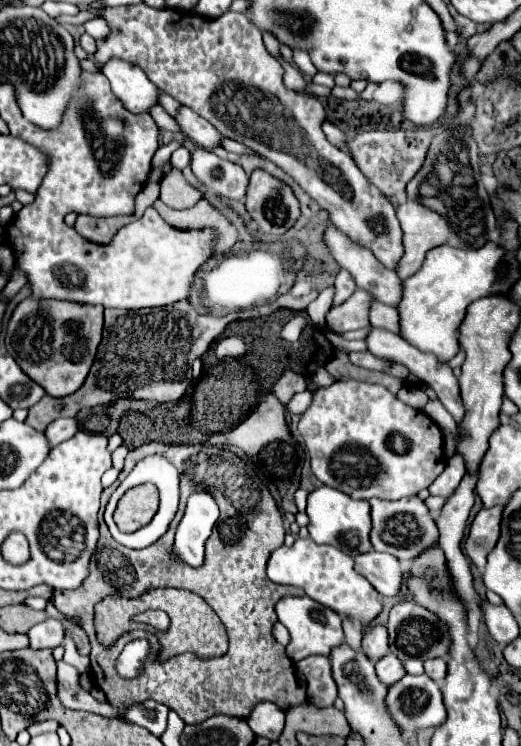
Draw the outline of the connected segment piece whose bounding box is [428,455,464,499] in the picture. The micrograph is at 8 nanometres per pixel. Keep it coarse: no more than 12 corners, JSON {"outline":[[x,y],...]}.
{"outline":[[460,455],[428,487],[430,495],[448,499],[464,477]]}

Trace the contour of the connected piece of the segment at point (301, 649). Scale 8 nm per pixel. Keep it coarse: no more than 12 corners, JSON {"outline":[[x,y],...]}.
{"outline":[[282,597],[286,655],[328,655],[344,641],[342,617],[304,597]]}

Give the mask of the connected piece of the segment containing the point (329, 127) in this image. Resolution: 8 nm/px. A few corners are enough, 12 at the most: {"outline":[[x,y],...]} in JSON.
{"outline":[[324,121],[324,133],[332,145],[350,155],[348,137],[330,121]]}

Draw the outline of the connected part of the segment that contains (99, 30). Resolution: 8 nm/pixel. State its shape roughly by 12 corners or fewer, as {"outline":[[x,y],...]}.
{"outline":[[102,17],[86,21],[86,33],[106,39],[112,33]]}

